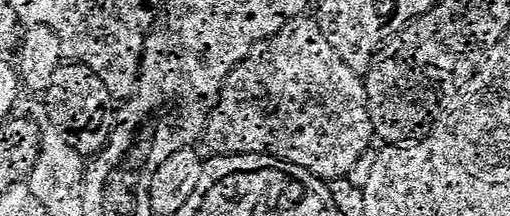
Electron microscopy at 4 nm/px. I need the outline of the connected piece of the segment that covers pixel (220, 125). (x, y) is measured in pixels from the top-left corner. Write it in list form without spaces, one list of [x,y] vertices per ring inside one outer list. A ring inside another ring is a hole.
[[[309,16],[293,19],[232,70],[221,88],[216,108],[209,115],[207,139],[214,155],[239,154],[239,112],[265,112],[265,154],[303,168],[314,179],[332,180],[354,173],[352,170],[375,142],[365,83],[362,75],[357,75],[358,71],[339,56],[322,23],[317,22],[312,22]]]

